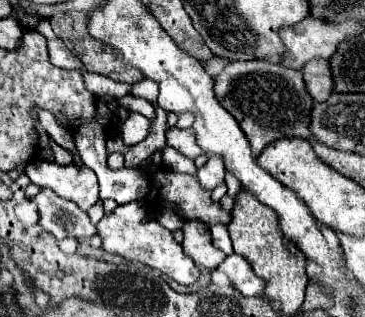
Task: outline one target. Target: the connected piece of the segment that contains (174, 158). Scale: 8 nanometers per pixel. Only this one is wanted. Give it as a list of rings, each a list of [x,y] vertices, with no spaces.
[[[165,146],[162,150],[162,162],[165,167],[174,172],[196,175],[196,165],[172,147]]]

